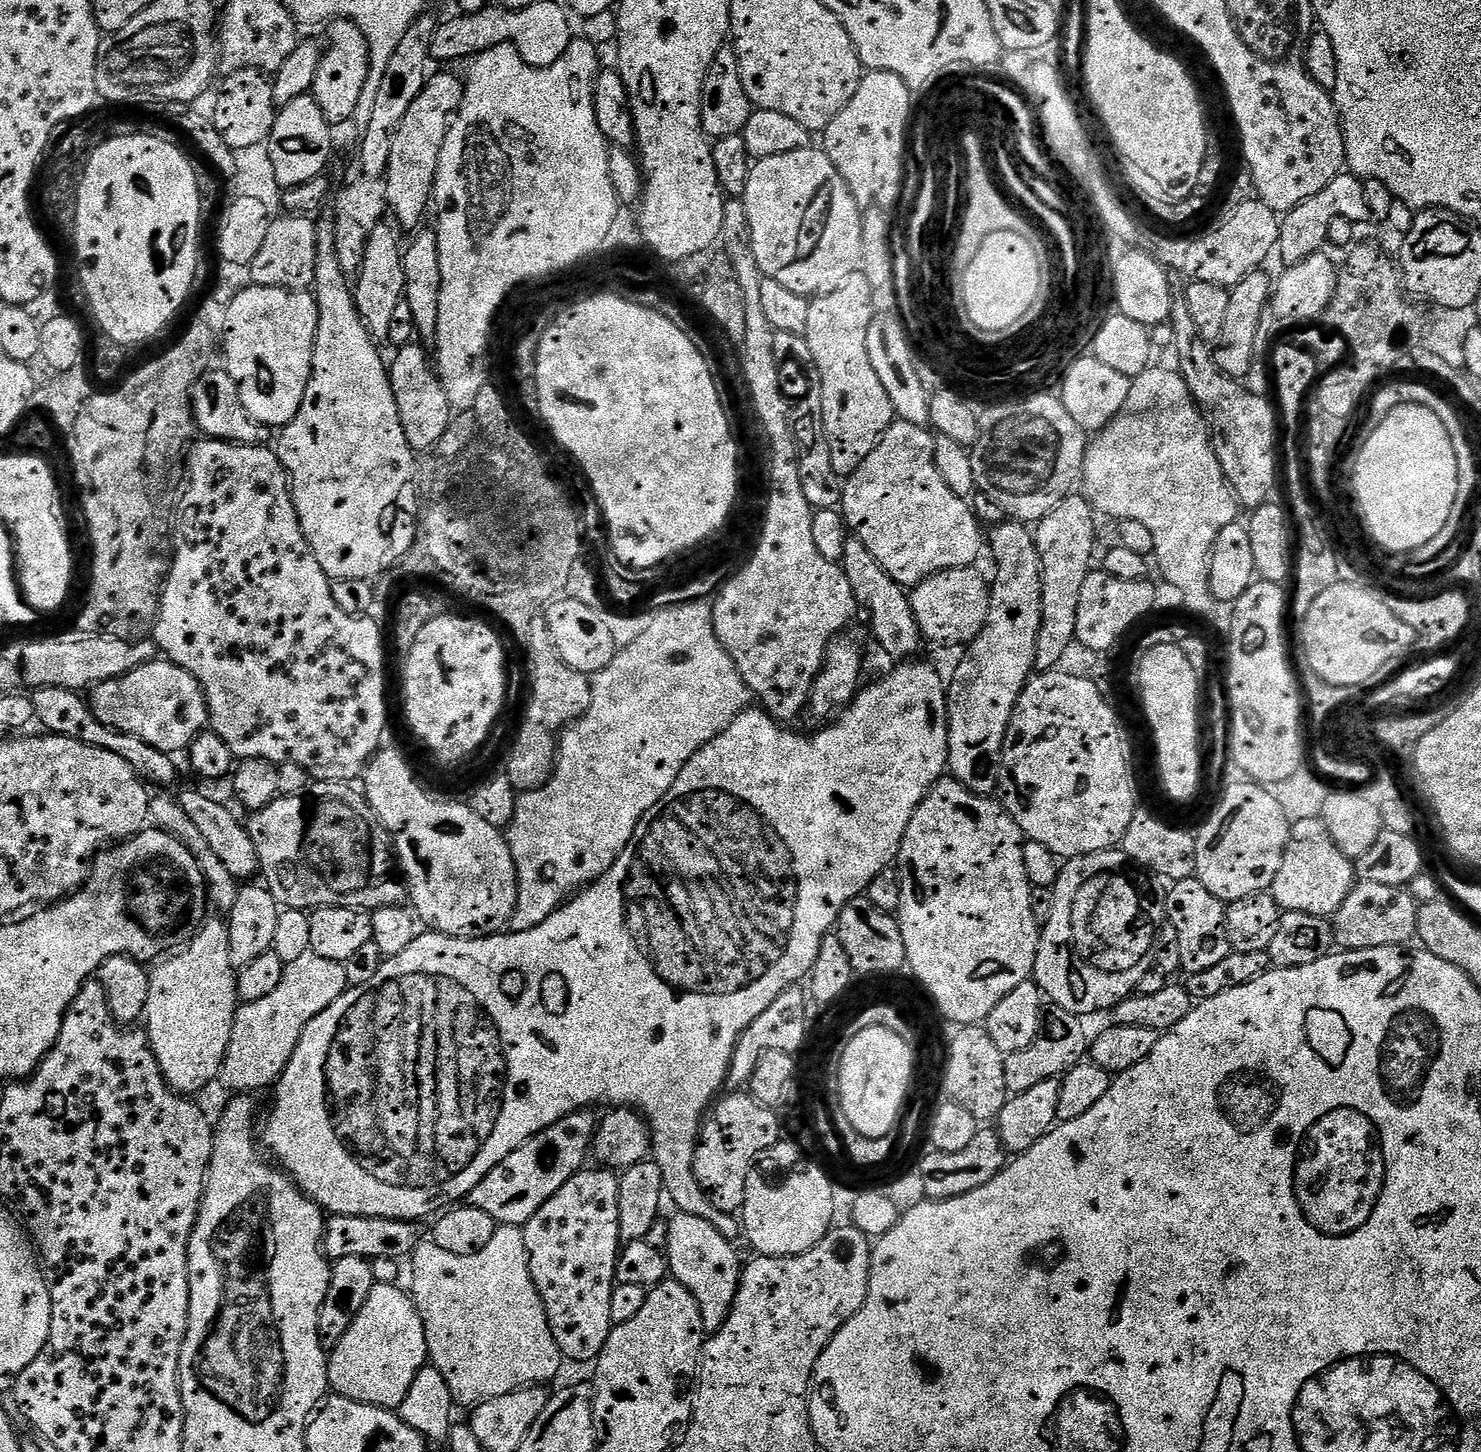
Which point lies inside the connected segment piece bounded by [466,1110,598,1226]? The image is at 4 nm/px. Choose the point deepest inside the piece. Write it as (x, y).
(512, 1193)

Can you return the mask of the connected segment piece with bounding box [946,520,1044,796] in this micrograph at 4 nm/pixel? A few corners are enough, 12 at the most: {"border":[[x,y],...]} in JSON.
{"border":[[1006,520],[982,630],[947,681],[947,771],[998,788],[1004,735],[1036,666],[1033,533]]}

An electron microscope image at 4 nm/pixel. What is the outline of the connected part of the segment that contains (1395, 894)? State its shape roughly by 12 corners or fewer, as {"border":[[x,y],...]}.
{"border":[[1360,880],[1331,917],[1344,950],[1407,945],[1407,887]]}

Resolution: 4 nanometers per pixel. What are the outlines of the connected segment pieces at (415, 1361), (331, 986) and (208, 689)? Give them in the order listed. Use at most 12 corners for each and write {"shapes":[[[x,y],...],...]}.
{"shapes":[[[377,1283],[326,1360],[335,1395],[399,1409],[428,1363],[411,1295]],[[311,950],[237,1007],[219,1083],[271,1089],[308,1023],[349,987]],[[200,438],[154,643],[241,760],[352,782],[384,636],[268,446]]]}

